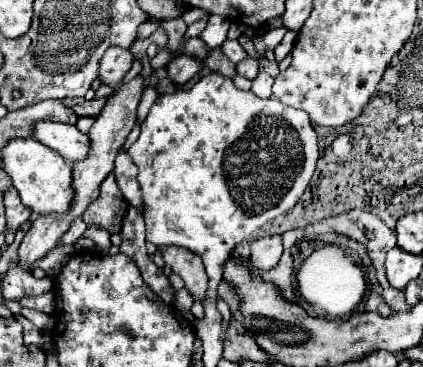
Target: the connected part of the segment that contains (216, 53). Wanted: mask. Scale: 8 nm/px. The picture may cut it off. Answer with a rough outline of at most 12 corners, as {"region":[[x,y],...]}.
{"region":[[222,48],[210,50],[204,66],[222,76],[236,74],[236,64],[224,56]]}

